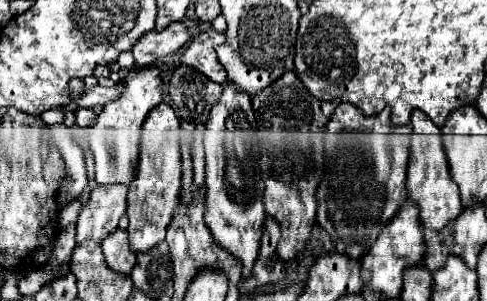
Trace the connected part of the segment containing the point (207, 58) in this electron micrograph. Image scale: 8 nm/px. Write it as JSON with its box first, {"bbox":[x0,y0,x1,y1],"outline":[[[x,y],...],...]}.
{"bbox":[181,30,227,84],"outline":[[[207,30],[201,32],[185,50],[181,64],[189,66],[201,74],[205,74],[209,80],[225,84],[227,82],[227,74],[221,66],[221,62],[217,60],[215,54],[215,46],[225,42],[225,34],[223,32],[215,32],[215,30]]]}

